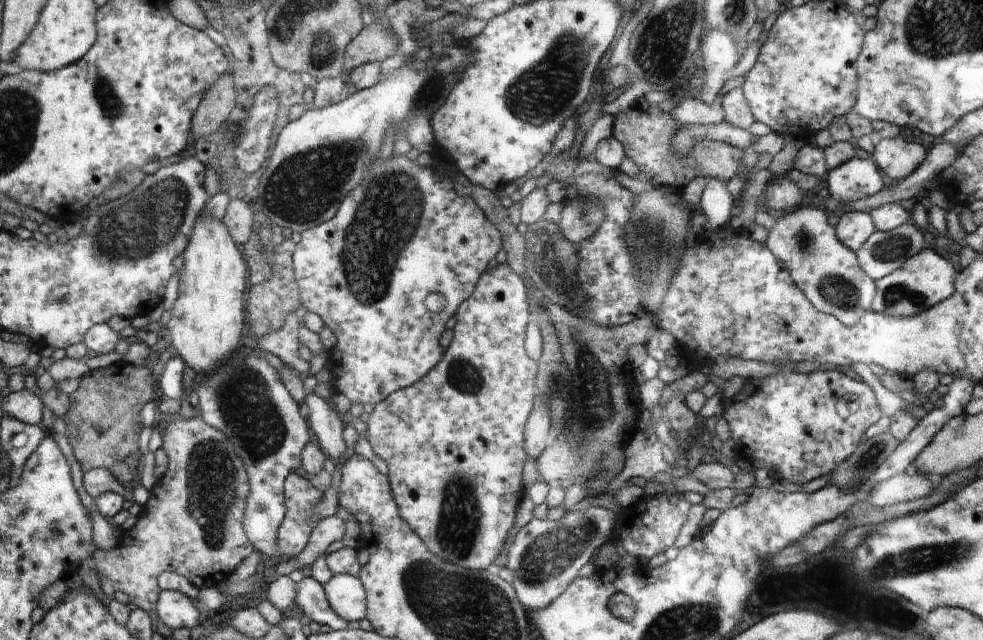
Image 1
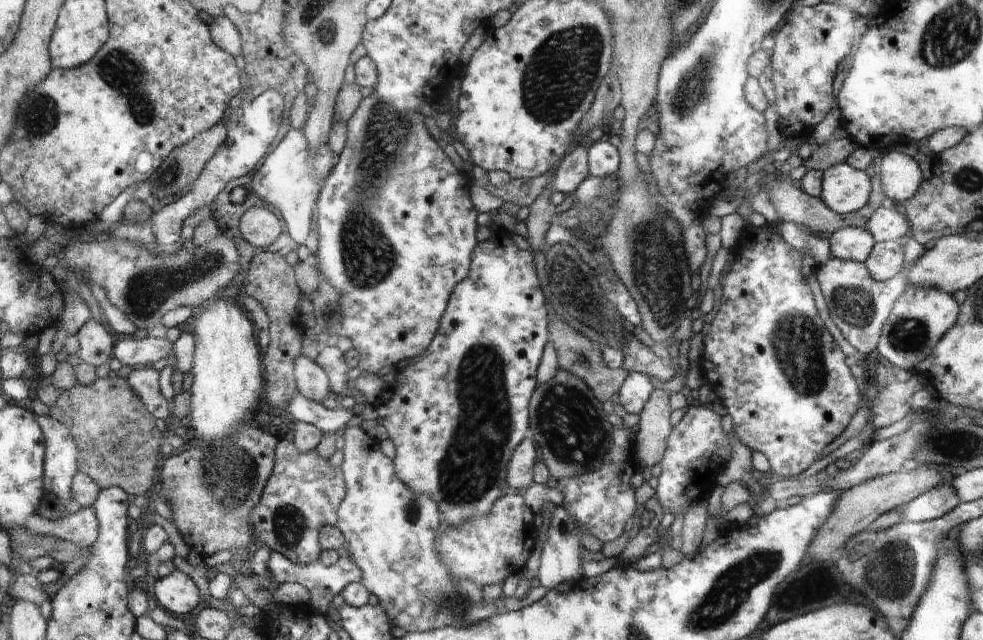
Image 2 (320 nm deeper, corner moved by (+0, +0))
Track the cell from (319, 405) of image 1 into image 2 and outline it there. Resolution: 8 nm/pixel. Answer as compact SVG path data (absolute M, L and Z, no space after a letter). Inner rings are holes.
M297 356L294 363L297 390L308 400L320 403L331 394L329 378L326 372L307 356Z

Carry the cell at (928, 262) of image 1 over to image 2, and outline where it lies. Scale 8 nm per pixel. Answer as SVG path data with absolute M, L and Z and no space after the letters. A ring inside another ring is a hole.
M908 284L902 296L895 300L887 321L883 324L877 352L894 366L914 371L934 350L947 330L953 328L959 314L960 307L952 295L938 289L918 288Z

